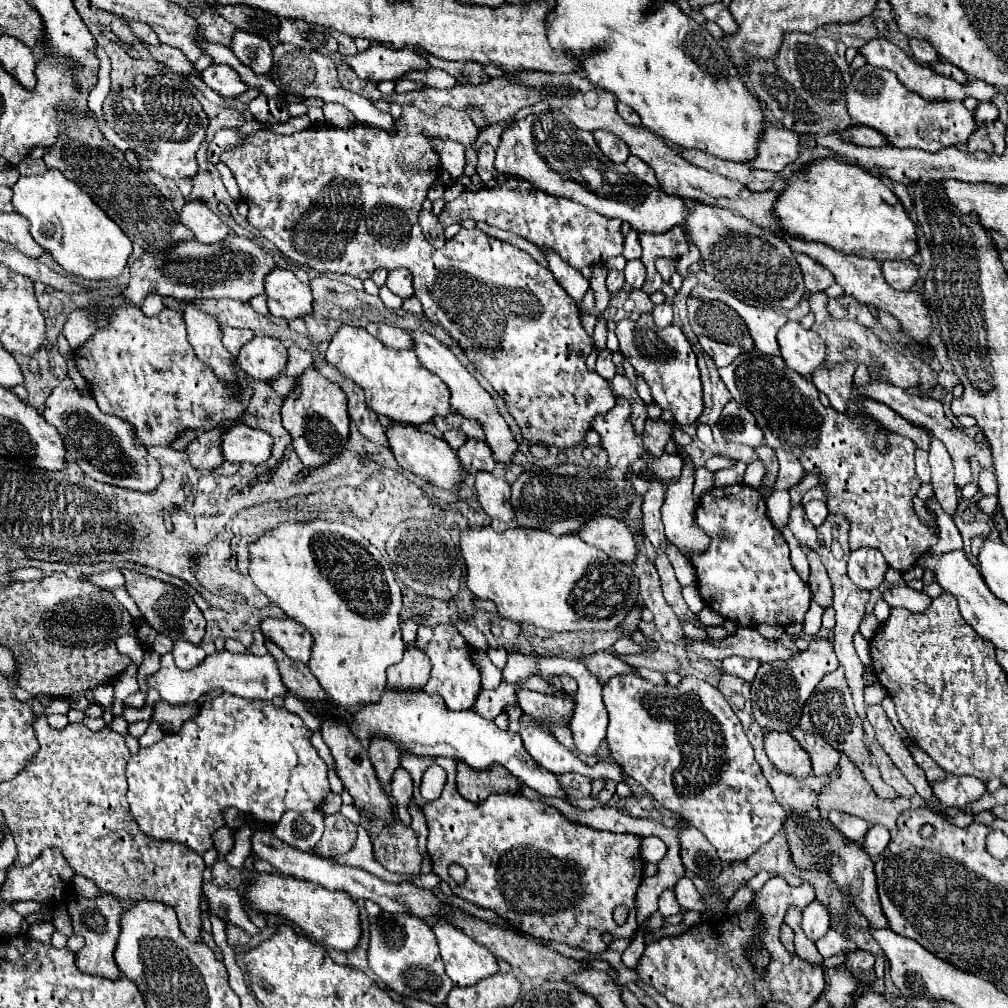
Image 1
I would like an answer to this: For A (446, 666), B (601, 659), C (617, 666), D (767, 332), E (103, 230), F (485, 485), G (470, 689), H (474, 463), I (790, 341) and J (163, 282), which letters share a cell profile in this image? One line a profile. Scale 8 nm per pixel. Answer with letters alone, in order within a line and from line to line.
A G
B C
D
E
F
H
I
J

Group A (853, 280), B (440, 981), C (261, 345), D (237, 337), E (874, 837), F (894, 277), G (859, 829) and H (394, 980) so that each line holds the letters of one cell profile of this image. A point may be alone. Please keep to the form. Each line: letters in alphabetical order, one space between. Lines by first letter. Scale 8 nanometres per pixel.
A
B H
C
D
E
F
G

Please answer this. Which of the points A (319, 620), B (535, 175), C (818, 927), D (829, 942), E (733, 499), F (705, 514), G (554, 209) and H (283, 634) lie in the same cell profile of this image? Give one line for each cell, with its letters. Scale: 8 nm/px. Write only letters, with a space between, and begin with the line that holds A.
A
B
C
D
E F
G
H

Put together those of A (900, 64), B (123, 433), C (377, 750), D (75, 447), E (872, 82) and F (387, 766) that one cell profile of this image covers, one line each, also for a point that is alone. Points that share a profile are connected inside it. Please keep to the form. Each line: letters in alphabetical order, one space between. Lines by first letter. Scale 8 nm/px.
A
B D
C F
E

